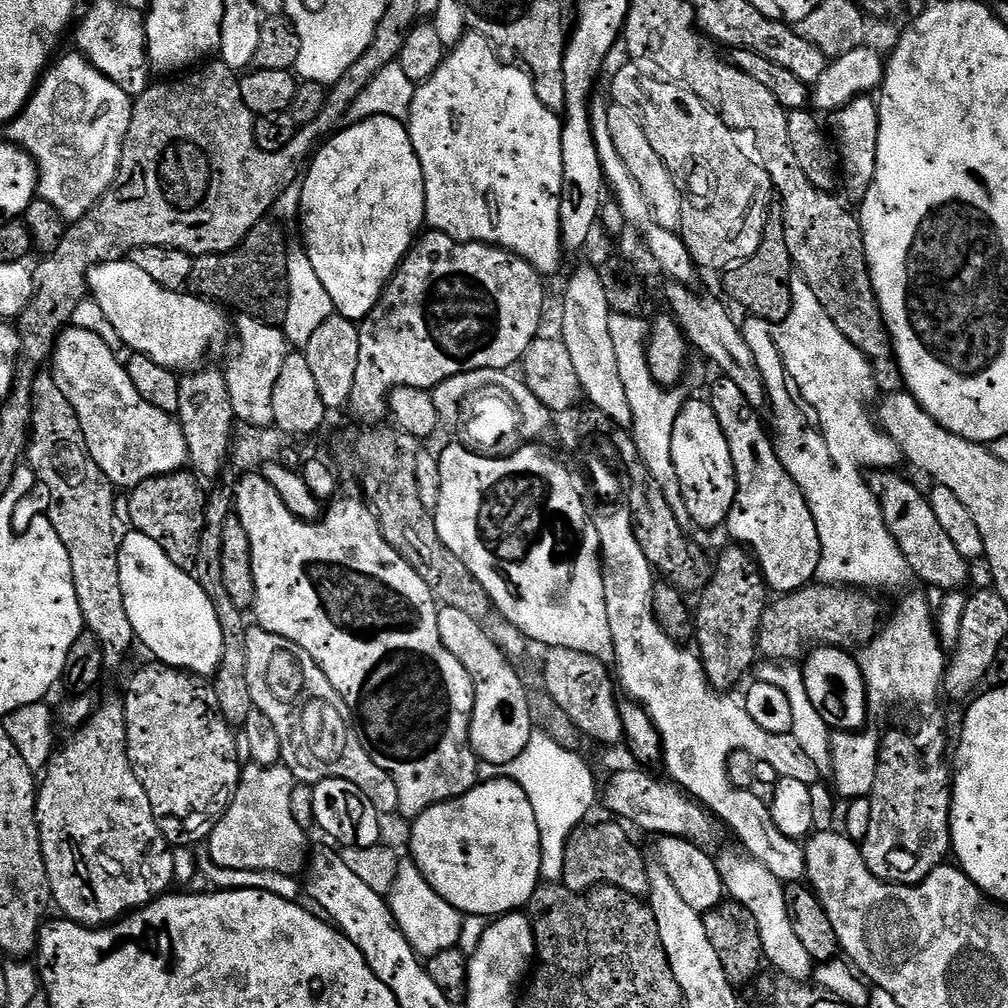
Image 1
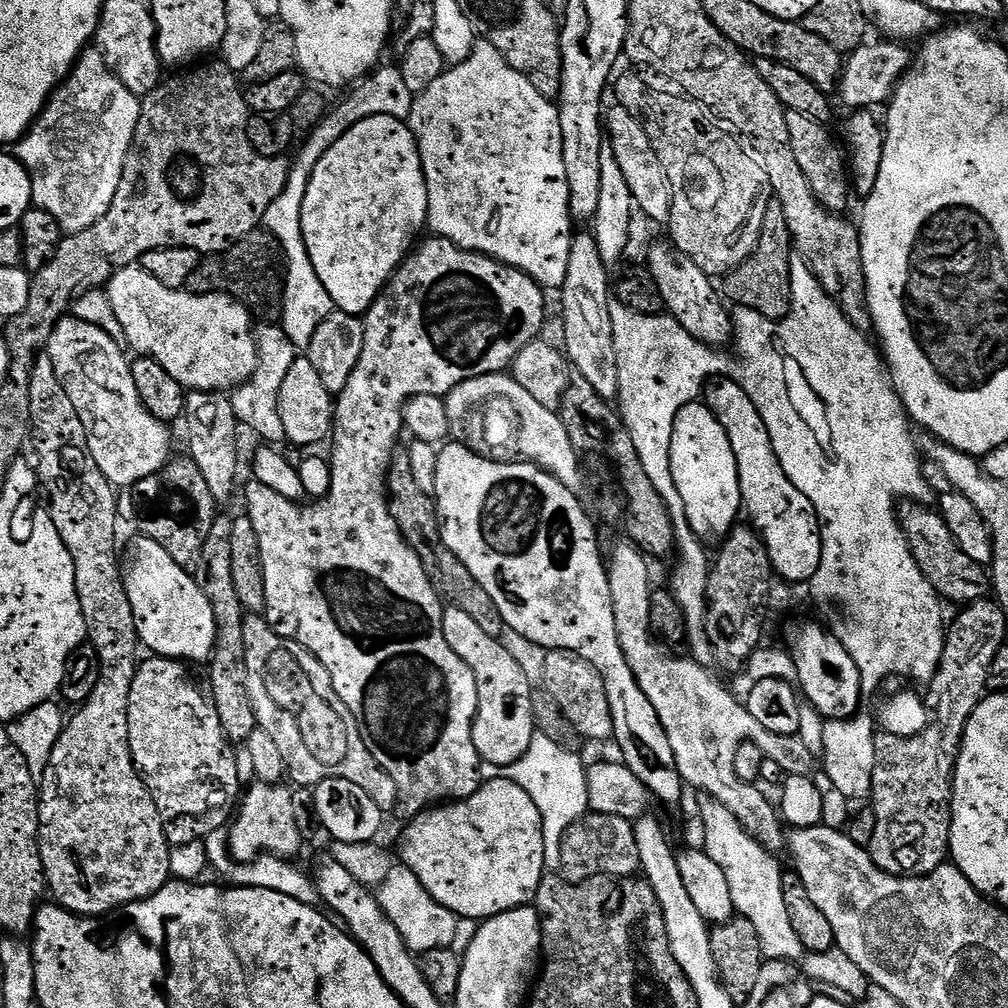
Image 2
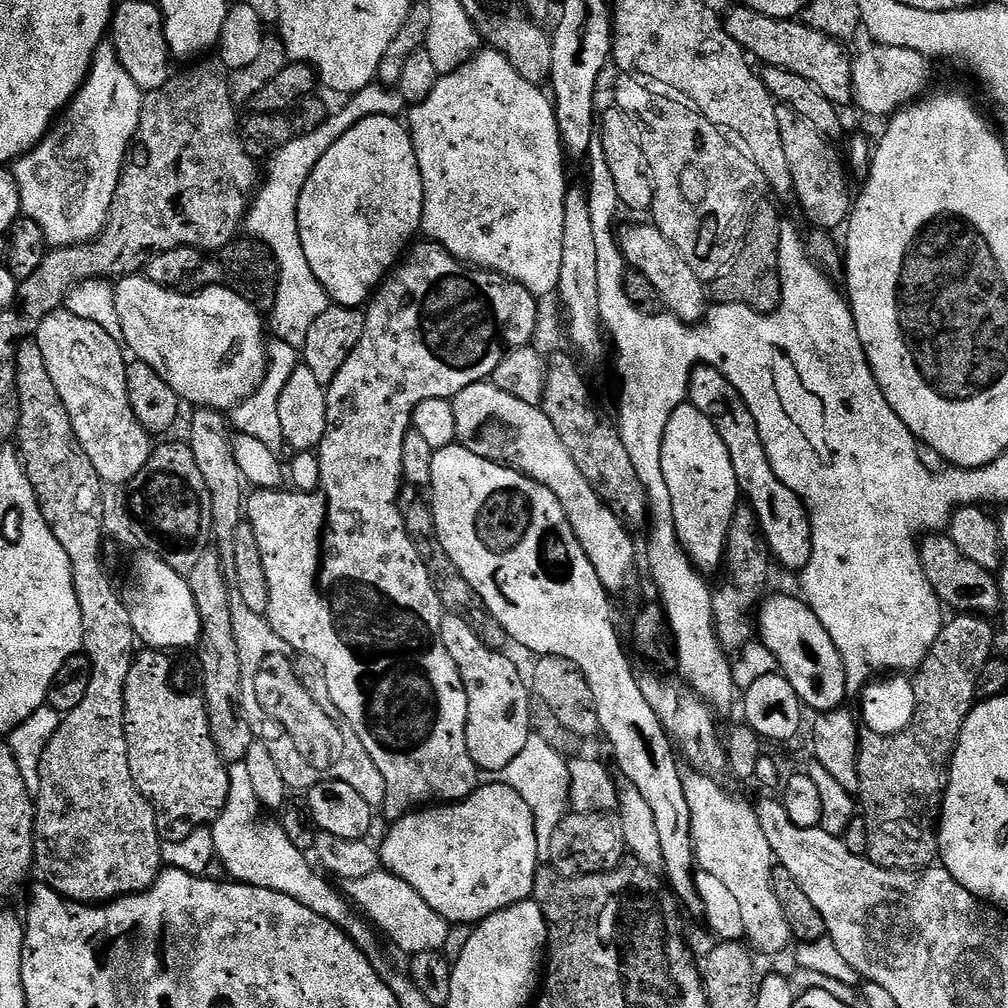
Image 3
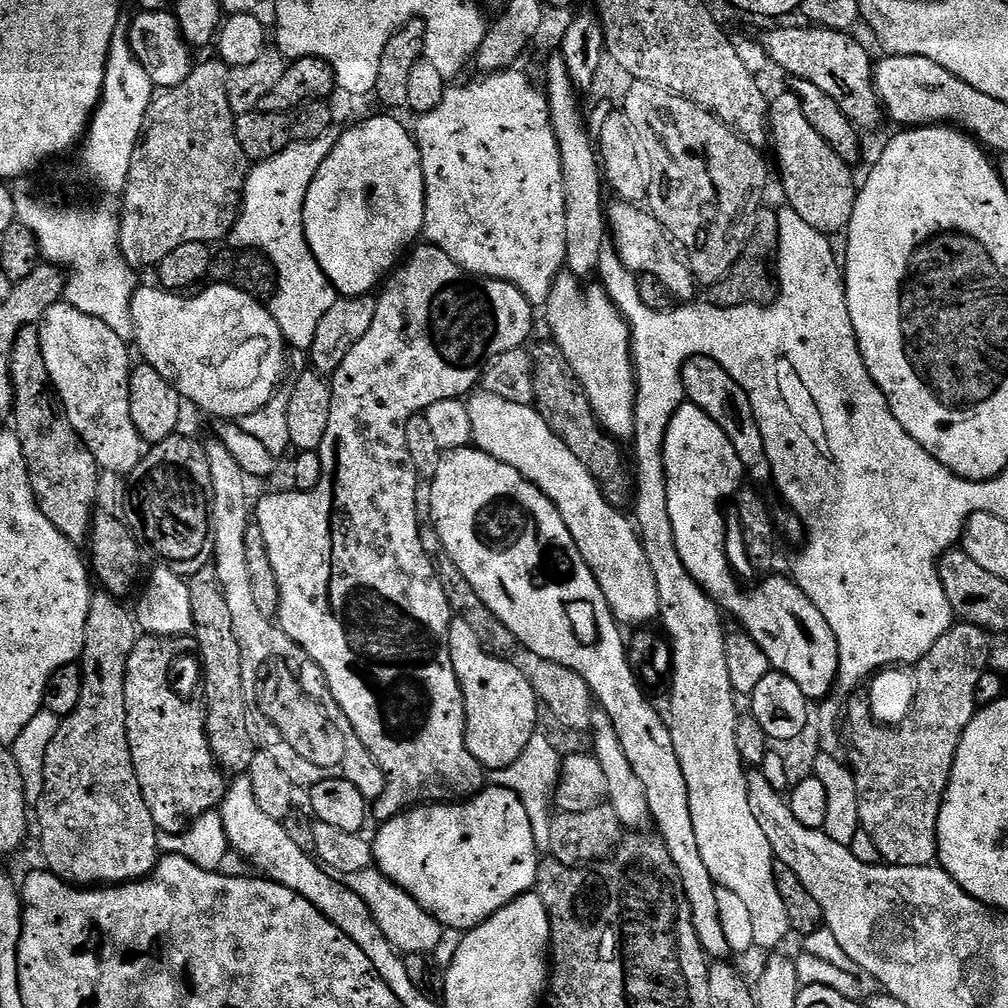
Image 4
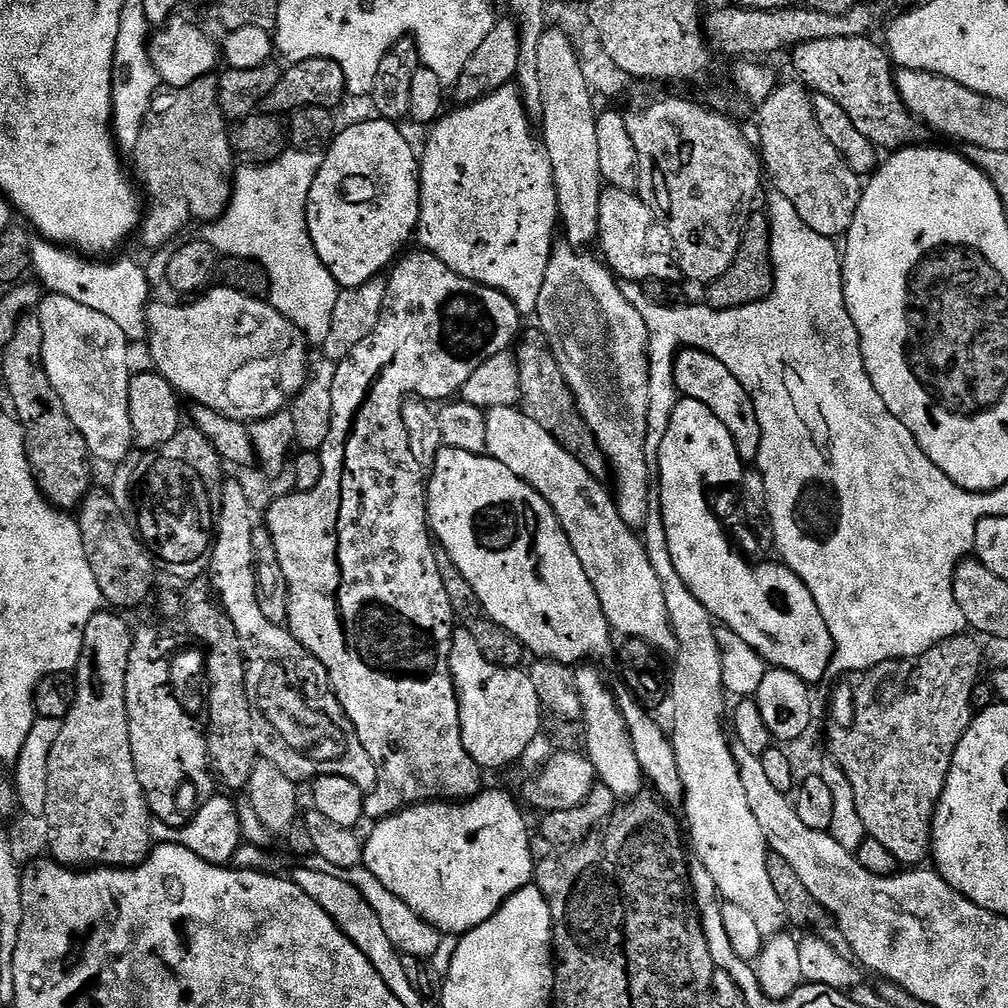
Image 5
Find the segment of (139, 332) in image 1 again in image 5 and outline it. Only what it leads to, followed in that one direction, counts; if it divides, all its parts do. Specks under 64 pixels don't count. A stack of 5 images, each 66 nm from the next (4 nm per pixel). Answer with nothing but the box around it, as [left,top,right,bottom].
[146,286,310,422]

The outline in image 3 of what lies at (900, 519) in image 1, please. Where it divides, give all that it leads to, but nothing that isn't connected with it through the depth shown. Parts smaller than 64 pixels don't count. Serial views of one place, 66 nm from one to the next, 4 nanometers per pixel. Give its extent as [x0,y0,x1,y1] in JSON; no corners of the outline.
[920,534,1002,618]

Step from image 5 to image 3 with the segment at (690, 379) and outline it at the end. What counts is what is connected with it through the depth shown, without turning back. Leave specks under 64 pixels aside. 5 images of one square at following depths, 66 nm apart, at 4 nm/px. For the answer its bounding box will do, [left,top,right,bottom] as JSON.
[688,364,812,570]

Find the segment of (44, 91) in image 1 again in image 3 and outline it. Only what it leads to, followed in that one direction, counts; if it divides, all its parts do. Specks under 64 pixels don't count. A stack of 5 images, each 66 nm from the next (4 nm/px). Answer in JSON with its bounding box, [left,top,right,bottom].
[11,47,144,248]

